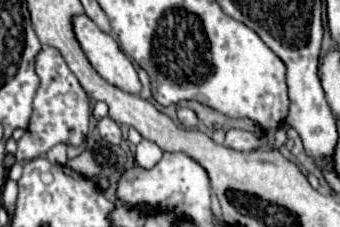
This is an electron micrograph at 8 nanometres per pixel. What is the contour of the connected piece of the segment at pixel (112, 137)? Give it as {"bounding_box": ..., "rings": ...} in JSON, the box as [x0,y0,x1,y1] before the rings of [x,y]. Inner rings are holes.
{"bounding_box":[97,116,121,144],"rings":[[[105,116],[103,120],[99,120],[97,130],[99,130],[101,138],[107,140],[107,142],[111,142],[111,144],[119,144],[119,142],[121,142],[121,128],[119,128],[119,124],[113,122],[109,116]]]}

